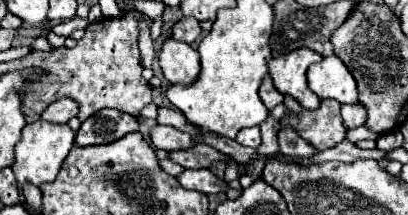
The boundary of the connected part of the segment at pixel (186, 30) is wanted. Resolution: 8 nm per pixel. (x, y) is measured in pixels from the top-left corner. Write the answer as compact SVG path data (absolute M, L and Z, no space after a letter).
M181 18L173 24L173 38L183 40L187 44L193 44L201 36L201 26L195 18Z

